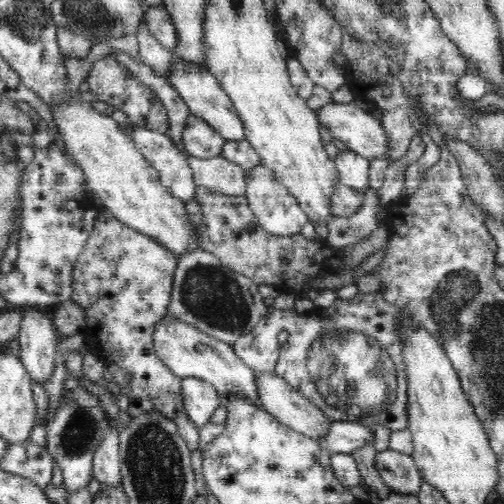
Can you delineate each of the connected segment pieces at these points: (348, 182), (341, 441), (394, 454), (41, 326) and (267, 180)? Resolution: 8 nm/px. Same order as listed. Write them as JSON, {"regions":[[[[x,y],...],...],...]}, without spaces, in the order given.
{"regions":[[[[350,150],[334,159],[339,182],[364,195],[369,186],[369,159]]],[[[331,421],[328,434],[316,441],[331,454],[351,454],[374,442],[374,431],[356,421]]],[[[393,449],[378,451],[375,468],[392,492],[414,496],[420,492],[424,481],[416,469],[412,456]]],[[[26,307],[20,322],[20,358],[29,377],[44,385],[54,374],[60,337],[53,320],[41,308]]],[[[262,164],[247,172],[245,197],[258,225],[270,234],[278,236],[296,234],[309,221],[297,198],[290,194],[289,190],[274,176],[271,168]]]]}

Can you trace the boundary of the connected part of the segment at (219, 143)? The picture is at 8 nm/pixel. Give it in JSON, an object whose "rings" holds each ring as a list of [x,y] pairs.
{"rings":[[[190,113],[180,141],[188,156],[207,159],[220,155],[227,140],[202,118]]]}

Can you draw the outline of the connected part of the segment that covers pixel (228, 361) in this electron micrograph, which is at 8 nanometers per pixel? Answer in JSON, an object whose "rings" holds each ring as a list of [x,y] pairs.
{"rings":[[[170,314],[156,324],[152,339],[154,339],[154,350],[158,353],[158,357],[176,376],[205,380],[214,385],[223,399],[228,398],[230,394],[239,394],[252,404],[260,405],[260,397],[256,389],[256,371],[244,363],[228,343],[216,340]]]}

